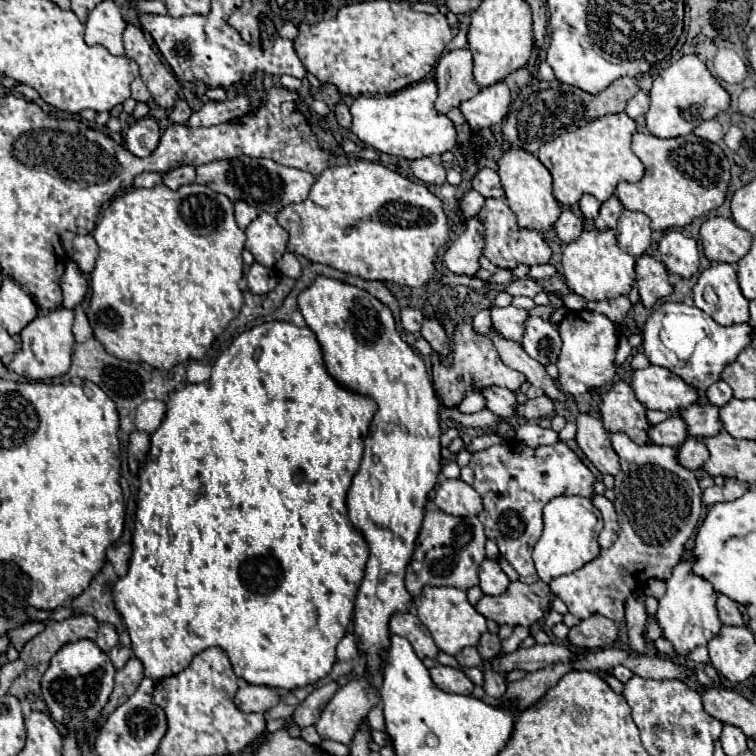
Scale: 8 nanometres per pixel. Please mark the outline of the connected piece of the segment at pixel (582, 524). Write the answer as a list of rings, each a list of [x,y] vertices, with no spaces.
[[[553,497],[543,509],[543,535],[533,549],[533,561],[539,573],[539,579],[551,583],[561,575],[569,575],[589,561],[593,561],[601,547],[599,547],[599,533],[603,529],[601,513],[591,505],[591,499],[585,497]]]

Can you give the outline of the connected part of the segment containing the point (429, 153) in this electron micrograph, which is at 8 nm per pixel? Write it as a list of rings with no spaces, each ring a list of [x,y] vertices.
[[[431,79],[409,85],[407,89],[387,97],[355,97],[349,105],[353,115],[351,131],[365,145],[381,153],[405,157],[409,161],[421,157],[439,157],[455,147],[455,127],[445,115],[435,113],[435,97],[437,85]]]

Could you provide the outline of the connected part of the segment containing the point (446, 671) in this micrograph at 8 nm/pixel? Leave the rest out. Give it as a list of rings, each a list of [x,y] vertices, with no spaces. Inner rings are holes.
[[[435,663],[435,665],[429,669],[429,673],[431,673],[433,683],[435,683],[441,691],[445,691],[445,693],[471,695],[471,691],[473,691],[473,683],[471,683],[471,679],[463,673],[463,669]]]

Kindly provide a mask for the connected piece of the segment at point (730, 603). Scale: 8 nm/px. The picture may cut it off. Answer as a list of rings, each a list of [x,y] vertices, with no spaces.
[[[725,595],[717,597],[717,611],[723,625],[743,625],[743,617],[737,609],[737,603]]]

